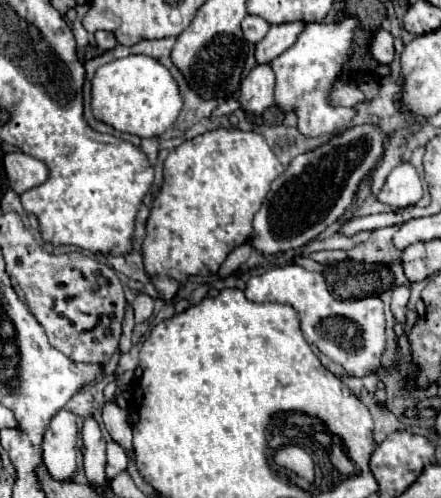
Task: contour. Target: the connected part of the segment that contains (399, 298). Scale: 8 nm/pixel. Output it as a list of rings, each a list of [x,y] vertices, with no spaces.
[[[397,285],[391,295],[391,311],[397,321],[405,323],[405,311],[407,311],[407,301],[409,301],[409,287],[407,285]]]

